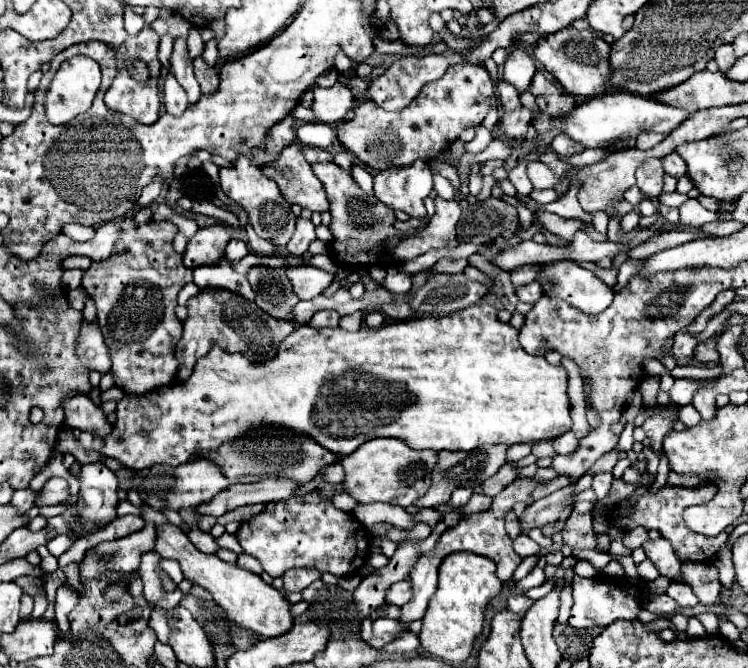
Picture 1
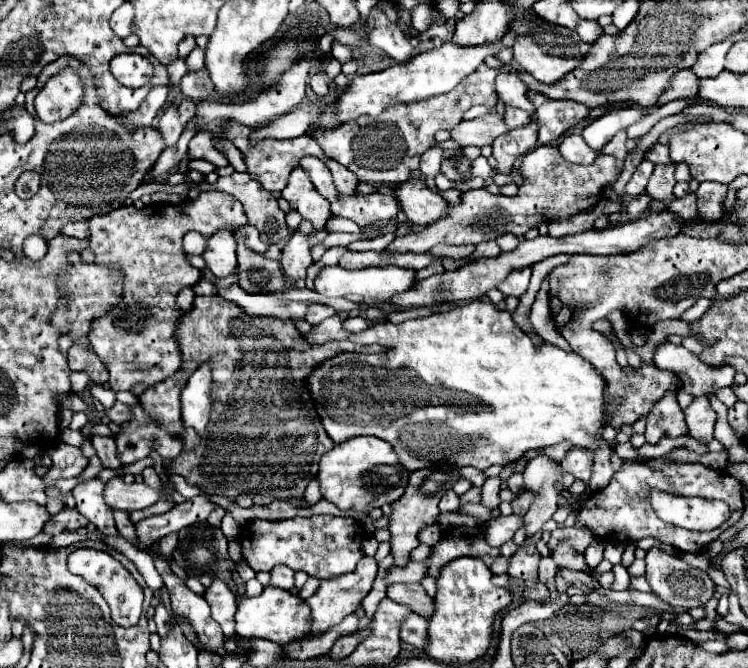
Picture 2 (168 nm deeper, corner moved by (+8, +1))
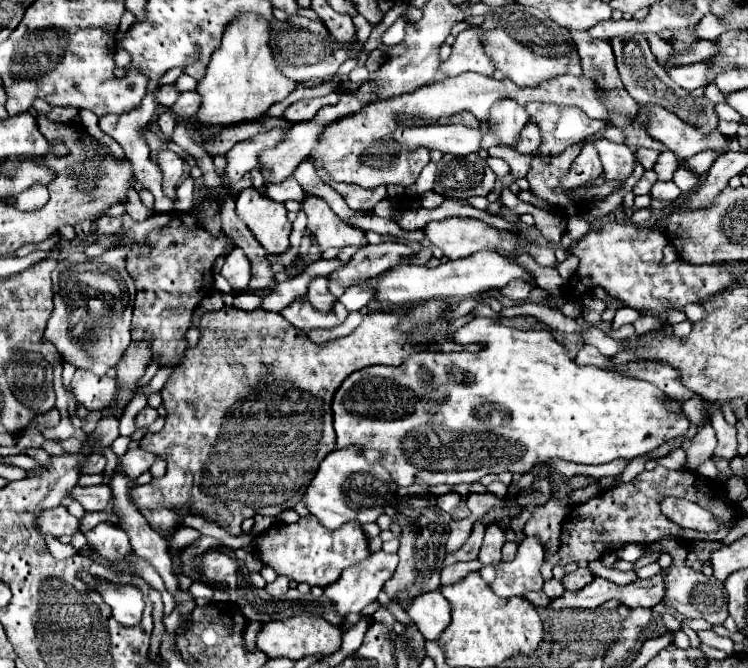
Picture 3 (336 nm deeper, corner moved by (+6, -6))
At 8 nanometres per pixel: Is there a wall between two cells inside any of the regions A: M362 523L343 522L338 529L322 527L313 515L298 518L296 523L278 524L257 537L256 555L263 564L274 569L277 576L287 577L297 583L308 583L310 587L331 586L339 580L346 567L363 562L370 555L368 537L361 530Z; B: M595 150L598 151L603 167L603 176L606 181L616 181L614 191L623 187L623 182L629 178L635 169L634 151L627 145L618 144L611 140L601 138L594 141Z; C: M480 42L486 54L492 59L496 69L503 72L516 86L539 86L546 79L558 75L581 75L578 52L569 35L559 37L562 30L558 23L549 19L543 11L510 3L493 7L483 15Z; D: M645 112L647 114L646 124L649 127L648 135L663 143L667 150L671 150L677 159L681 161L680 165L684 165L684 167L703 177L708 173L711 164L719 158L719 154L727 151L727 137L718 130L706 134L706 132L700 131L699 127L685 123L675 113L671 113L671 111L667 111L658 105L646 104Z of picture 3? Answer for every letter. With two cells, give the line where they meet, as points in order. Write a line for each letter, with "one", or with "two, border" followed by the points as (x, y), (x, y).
A: one
B: one
C: one
D: two, border (720, 153), (716, 149), (707, 149), (692, 154), (681, 161)

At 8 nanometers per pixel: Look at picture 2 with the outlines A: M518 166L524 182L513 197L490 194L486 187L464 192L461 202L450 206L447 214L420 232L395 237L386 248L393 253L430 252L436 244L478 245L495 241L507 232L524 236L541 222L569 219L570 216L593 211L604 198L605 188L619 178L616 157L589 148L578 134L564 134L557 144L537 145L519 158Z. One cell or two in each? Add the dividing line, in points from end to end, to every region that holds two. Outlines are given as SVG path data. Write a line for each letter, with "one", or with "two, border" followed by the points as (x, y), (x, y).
A: two, border (557, 144), (556, 148), (560, 154), (568, 161), (577, 164), (591, 163), (598, 152)

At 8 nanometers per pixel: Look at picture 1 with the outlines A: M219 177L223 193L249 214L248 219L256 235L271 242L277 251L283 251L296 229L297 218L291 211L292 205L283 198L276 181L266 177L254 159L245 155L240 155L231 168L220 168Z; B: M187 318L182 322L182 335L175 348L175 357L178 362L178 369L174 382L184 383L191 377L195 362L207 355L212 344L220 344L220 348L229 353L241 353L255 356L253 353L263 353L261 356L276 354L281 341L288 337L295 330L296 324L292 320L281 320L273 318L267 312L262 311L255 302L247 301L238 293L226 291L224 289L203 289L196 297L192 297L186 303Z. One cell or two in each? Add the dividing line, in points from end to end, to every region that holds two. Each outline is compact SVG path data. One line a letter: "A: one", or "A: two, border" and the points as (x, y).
A: one
B: one

